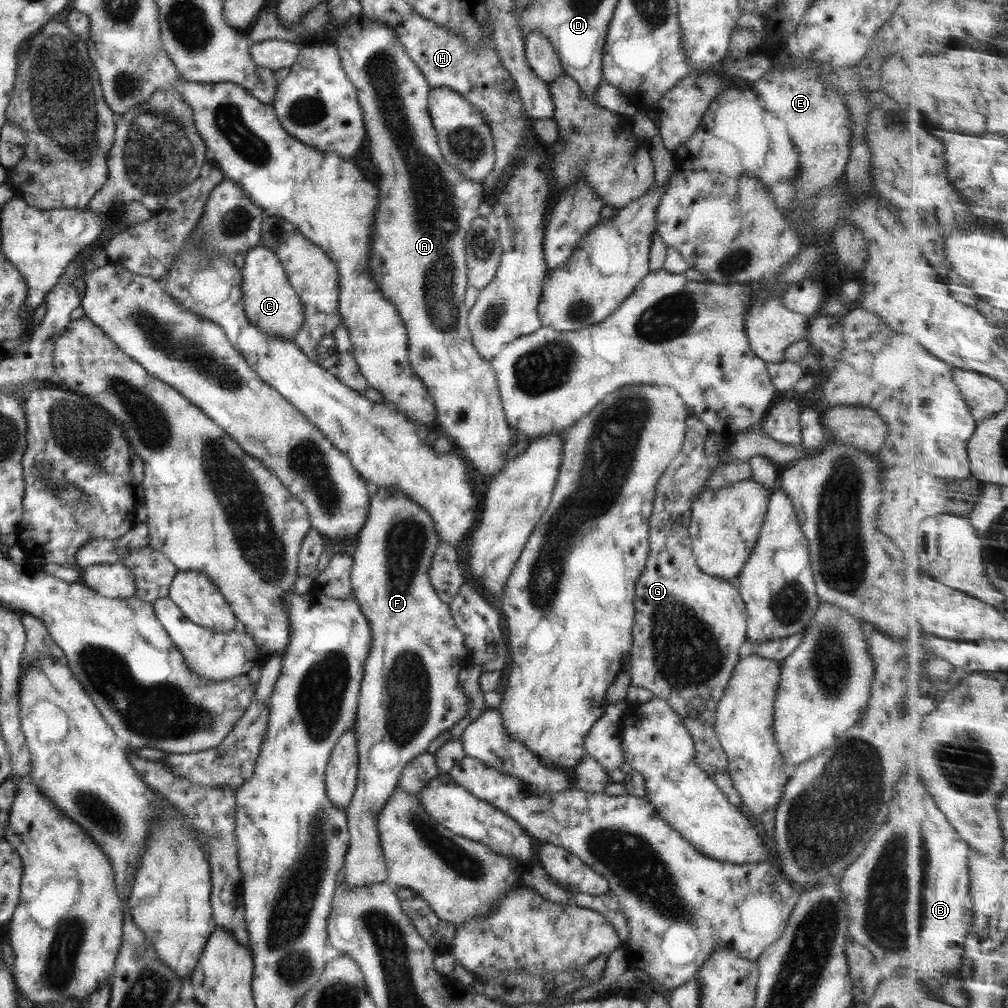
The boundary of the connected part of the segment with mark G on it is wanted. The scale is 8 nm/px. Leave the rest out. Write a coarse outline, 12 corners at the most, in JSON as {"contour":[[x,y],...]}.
{"contour":[[688,418],[655,486],[627,670],[678,713],[736,808],[715,714],[747,641],[737,584],[700,571]]}

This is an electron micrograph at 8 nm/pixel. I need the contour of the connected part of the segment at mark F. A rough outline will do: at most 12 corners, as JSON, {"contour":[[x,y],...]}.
{"contour":[[373,488],[351,588],[371,624],[345,808],[349,889],[387,880],[378,813],[469,711],[432,517]]}

